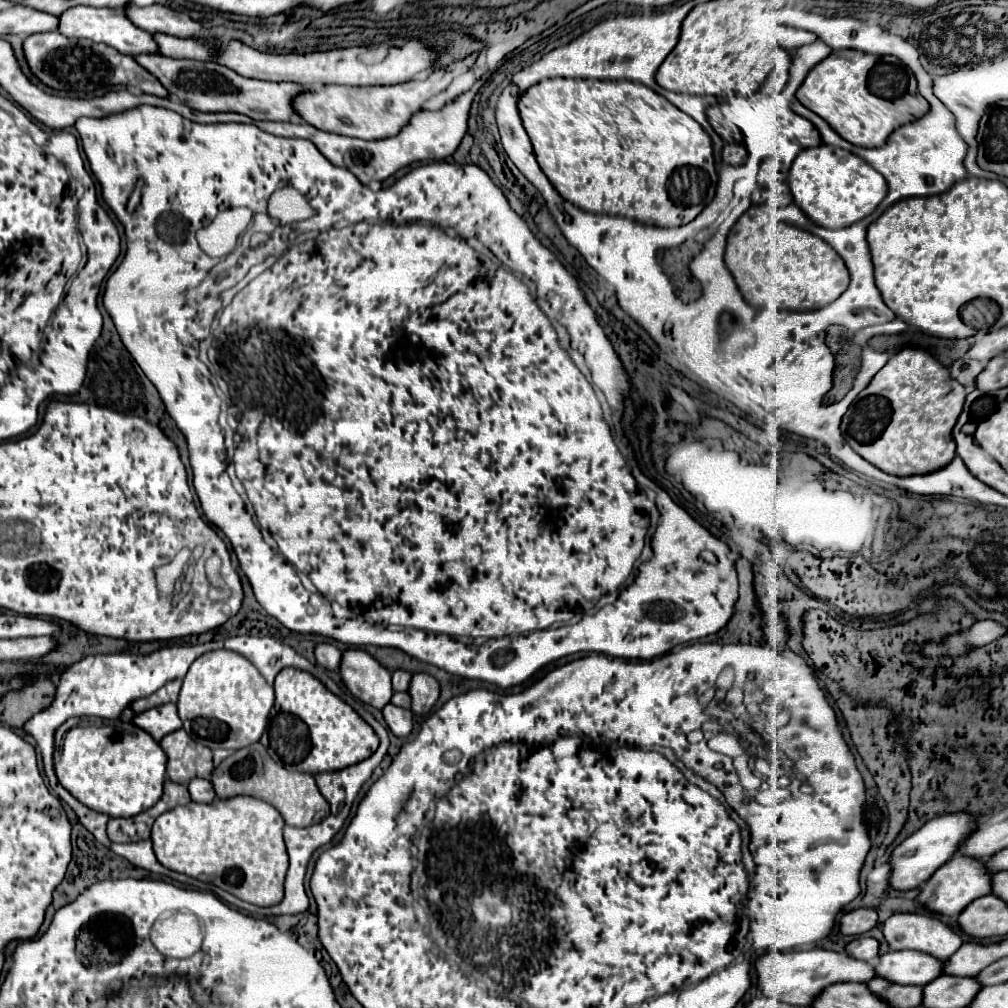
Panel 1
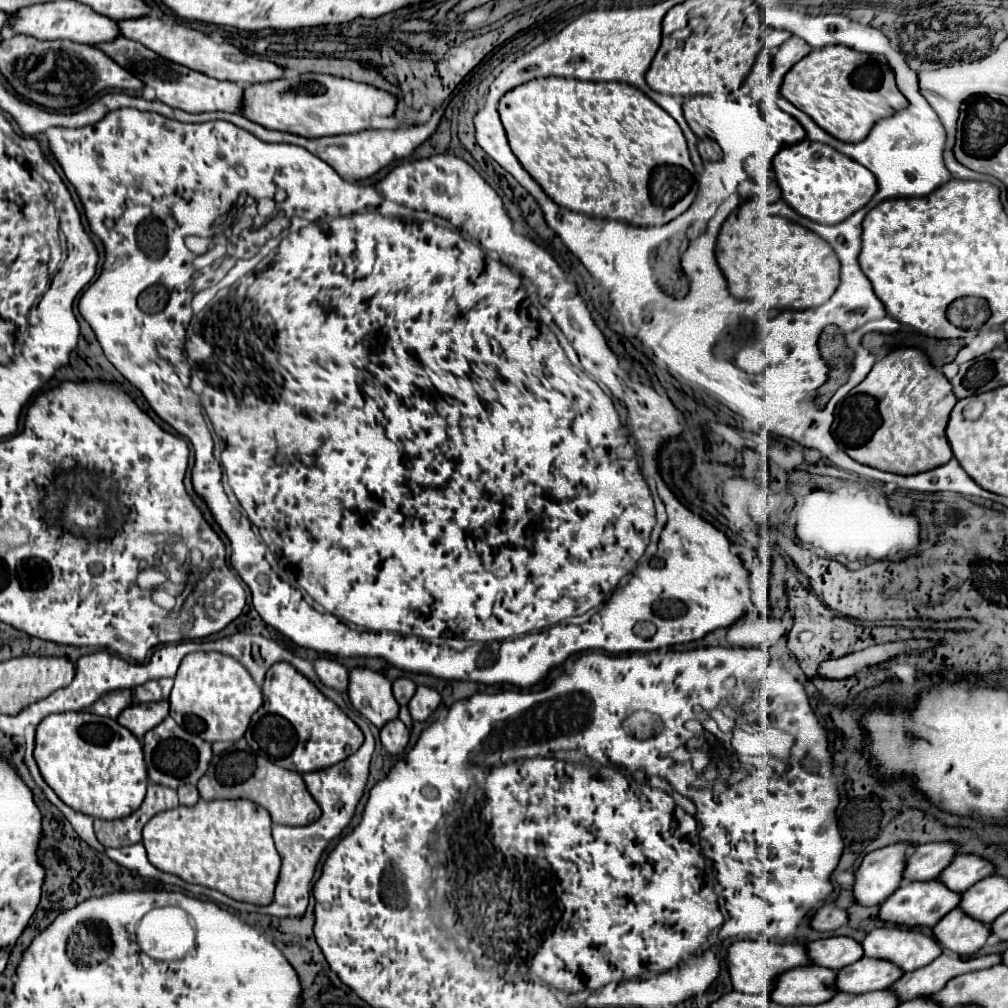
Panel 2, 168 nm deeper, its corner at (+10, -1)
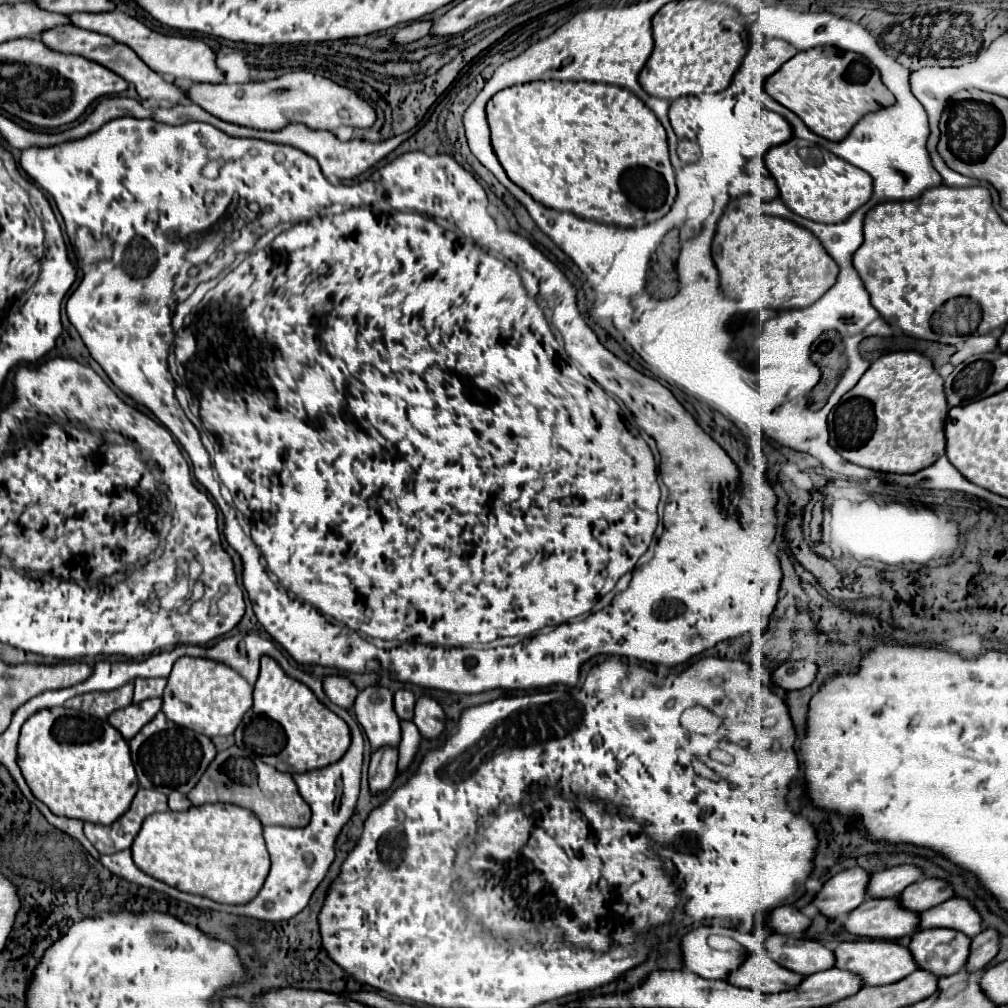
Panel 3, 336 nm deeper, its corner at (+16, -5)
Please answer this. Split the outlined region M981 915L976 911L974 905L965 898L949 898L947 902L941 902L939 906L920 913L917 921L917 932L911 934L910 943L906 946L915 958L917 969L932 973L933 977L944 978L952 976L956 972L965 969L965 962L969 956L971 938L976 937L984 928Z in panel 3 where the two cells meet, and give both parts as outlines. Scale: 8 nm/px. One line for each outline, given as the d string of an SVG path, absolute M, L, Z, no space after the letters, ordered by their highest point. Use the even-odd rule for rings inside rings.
M949 898L939 906L920 913L917 921L917 931L928 929L949 928L976 937L984 928L981 915L974 905L965 898Z
M949 928L928 929L911 934L910 943L906 946L915 958L917 969L932 973L933 977L944 978L965 969L969 956L971 938L966 934Z

